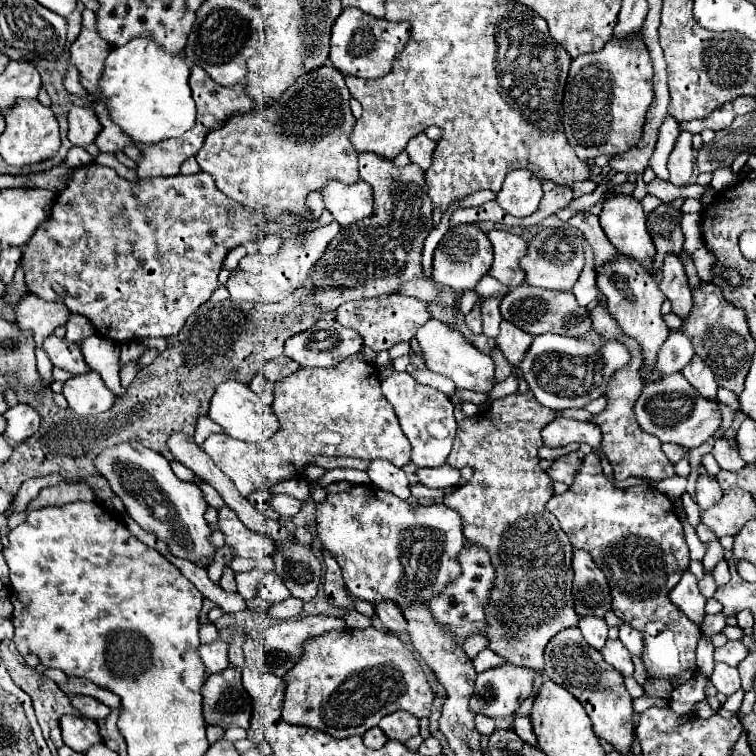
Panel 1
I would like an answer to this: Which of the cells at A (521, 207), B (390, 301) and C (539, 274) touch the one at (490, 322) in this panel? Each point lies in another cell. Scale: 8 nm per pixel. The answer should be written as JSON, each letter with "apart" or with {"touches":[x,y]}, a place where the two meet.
{"A":"apart","B":"apart","C":"apart"}

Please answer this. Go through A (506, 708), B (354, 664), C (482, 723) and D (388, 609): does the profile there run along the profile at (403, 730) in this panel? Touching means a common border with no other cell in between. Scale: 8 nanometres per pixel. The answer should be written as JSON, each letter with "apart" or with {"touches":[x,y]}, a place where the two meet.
{"A":"apart","B":{"touches":[396,711]},"C":"apart","D":"apart"}

